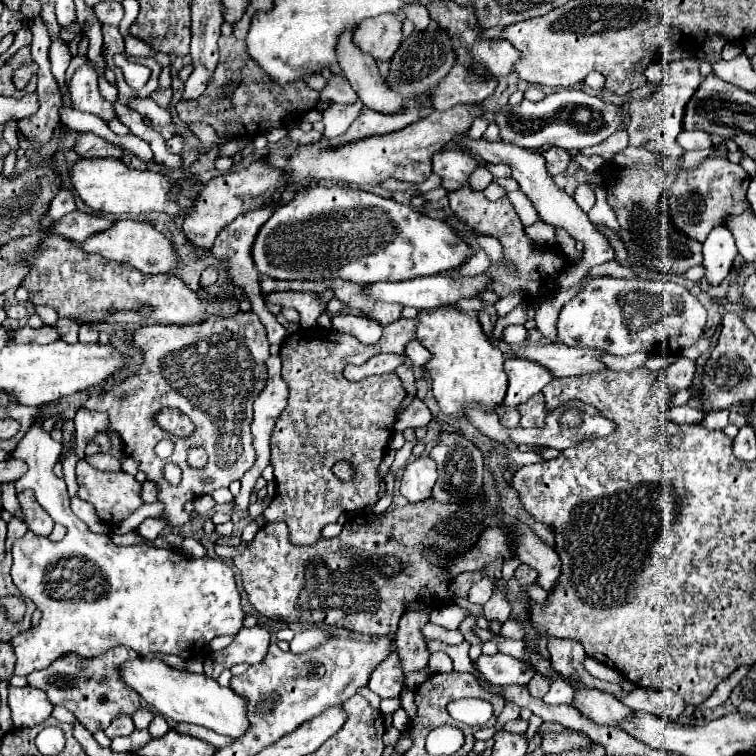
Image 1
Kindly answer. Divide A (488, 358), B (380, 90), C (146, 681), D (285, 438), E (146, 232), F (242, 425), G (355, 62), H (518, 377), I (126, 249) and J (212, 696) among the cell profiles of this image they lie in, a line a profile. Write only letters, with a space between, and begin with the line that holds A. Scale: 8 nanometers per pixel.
A
B G
C J
D
E I
F
H

